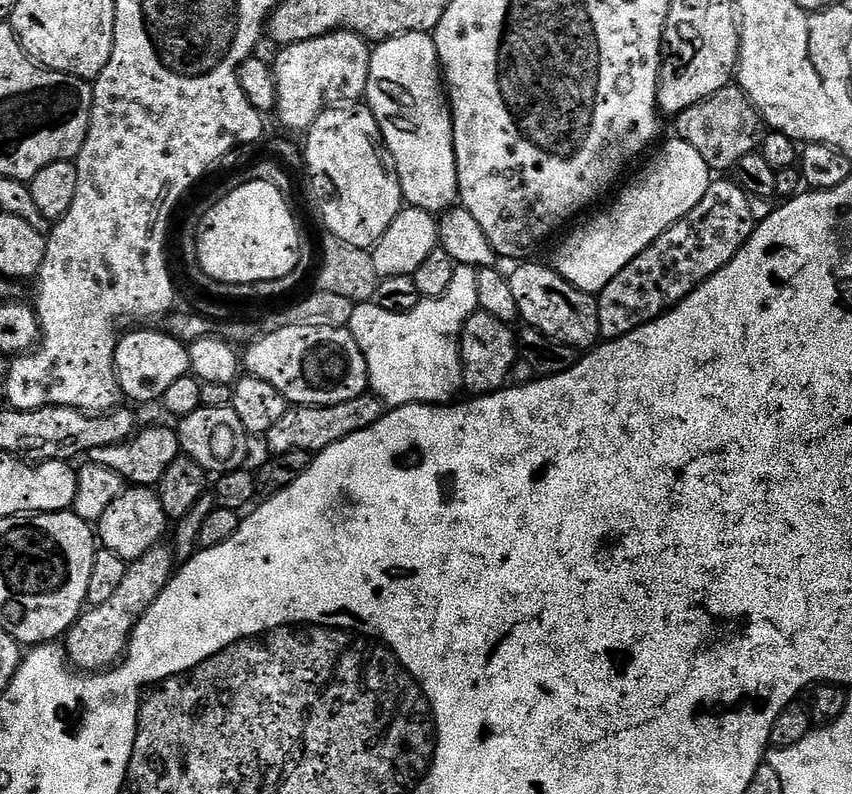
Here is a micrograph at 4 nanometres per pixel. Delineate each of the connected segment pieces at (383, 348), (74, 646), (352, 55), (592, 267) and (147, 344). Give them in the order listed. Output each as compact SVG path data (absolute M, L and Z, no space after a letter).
M459 265L454 270L454 279L450 281L446 294L421 299L420 304L409 312L387 312L375 302L360 302L353 307L347 329L366 358L371 395L393 409L407 404L446 404L455 397L452 395L456 391L461 391L460 332L479 309L478 278L477 269Z
M157 546L146 550L142 558L131 561L126 570L126 578L122 578L114 594L110 598L93 603L72 623L63 641L63 651L66 653L67 663L73 669L96 674L115 665L127 653L128 641L132 639L132 631L136 629L140 617L146 614L148 607L156 601L158 594L162 594L162 590L174 575L173 549L164 547Z
M329 32L306 42L285 44L274 59L278 98L276 112L312 112L317 116L329 106L356 102L368 91L369 41L355 32Z
M679 138L662 144L651 153L652 161L617 194L608 212L598 213L580 237L568 236L561 242L554 267L578 290L599 294L613 278L626 270L626 266L630 266L634 258L638 258L638 254L642 254L642 250L670 230L670 226L686 218L686 214L706 198L706 190L714 179L714 170L706 158L702 158L690 142Z
M167 331L132 332L129 336L121 335L116 345L116 377L120 383L120 391L125 397L137 400L140 404L148 404L151 400L159 401L166 394L167 387L178 382L178 378L189 375L188 349L185 341L176 339Z

